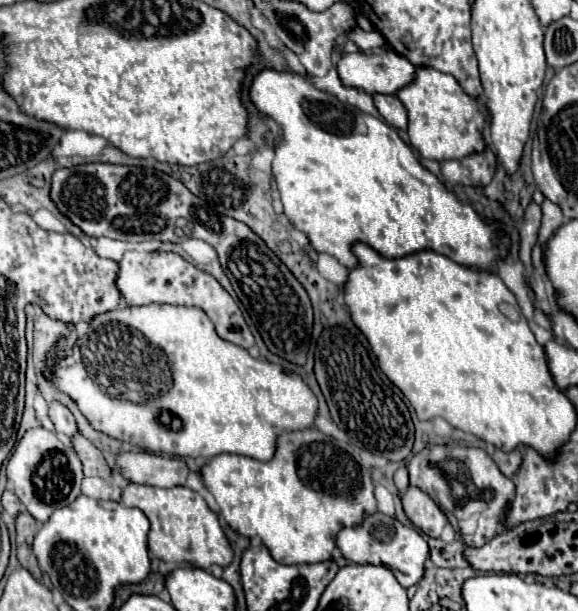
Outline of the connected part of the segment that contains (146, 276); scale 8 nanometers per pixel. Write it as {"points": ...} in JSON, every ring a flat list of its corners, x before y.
{"points":[[130,250,122,256,118,262,118,278,116,288,120,292,120,298,124,300,124,306,146,306,146,304,182,304,182,306,198,306,202,308,208,318,214,322,214,328,218,336,226,342,232,342,240,348,250,348,248,352,254,358,266,358,264,348,266,345,254,345,254,336,238,308,238,304,232,300,232,296,220,286,220,282,204,272,198,270,194,264,184,260,176,252,138,252]]}

